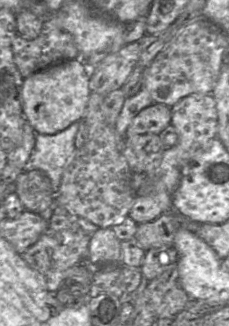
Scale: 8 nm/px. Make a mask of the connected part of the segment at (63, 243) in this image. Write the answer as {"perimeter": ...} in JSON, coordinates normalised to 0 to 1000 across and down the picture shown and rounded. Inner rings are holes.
{"perimeter":[[[354,696],[323,715],[188,715],[100,779],[100,798],[183,844],[205,887],[240,899],[297,828],[380,798],[393,721]]]}

